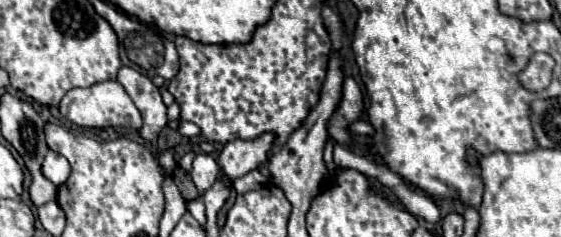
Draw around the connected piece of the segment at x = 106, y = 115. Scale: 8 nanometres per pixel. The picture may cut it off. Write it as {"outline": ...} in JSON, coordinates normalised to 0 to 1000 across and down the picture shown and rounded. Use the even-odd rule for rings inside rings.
{"outline":[[[205,338],[176,346],[176,354],[166,354],[159,371],[123,380],[123,397],[112,405],[105,464],[119,506],[127,506],[137,532],[152,532],[152,540],[194,540],[194,532],[209,540],[209,532],[219,532],[219,540],[248,549],[251,515],[255,515],[248,456],[234,422],[234,405],[223,388],[223,371]]]}

